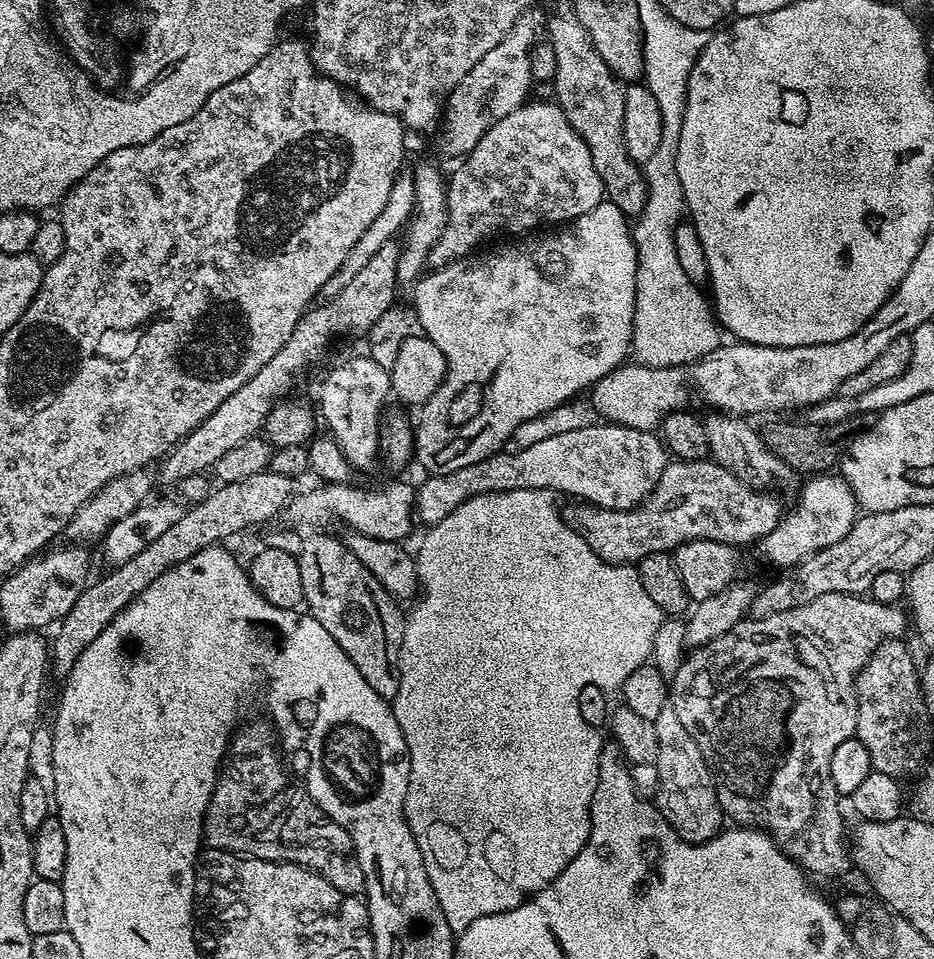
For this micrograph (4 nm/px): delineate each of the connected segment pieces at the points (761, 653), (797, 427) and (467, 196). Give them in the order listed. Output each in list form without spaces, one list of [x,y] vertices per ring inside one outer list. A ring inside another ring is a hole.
[[[828,593],[822,594],[820,597],[816,598],[815,603],[808,604],[804,606],[798,606],[800,609],[800,616],[792,616],[792,624],[788,624],[788,636],[792,636],[792,656],[800,656],[800,664],[796,664],[796,668],[792,668],[792,676],[780,676],[780,624],[768,624],[768,616],[766,618],[758,618],[753,620],[751,618],[745,618],[740,621],[740,623],[734,625],[732,629],[729,630],[726,634],[722,634],[718,638],[714,638],[712,642],[707,645],[706,652],[708,656],[696,656],[700,654],[692,654],[683,661],[680,669],[670,680],[670,703],[672,704],[674,711],[678,714],[679,721],[682,722],[683,726],[686,726],[687,733],[694,738],[698,744],[698,748],[702,752],[702,758],[705,759],[705,764],[712,773],[713,784],[717,790],[718,802],[721,803],[721,810],[724,812],[725,817],[733,825],[736,826],[747,826],[750,828],[759,828],[768,833],[772,837],[774,843],[780,847],[787,854],[791,856],[797,864],[800,865],[807,873],[810,873],[813,877],[816,876],[844,876],[848,872],[848,860],[850,864],[850,852],[846,847],[846,832],[844,836],[844,816],[840,813],[840,803],[842,803],[842,797],[839,792],[837,792],[836,787],[834,786],[834,780],[830,778],[830,758],[834,754],[834,750],[838,750],[838,745],[847,740],[853,739],[856,735],[856,676],[864,668],[865,662],[868,661],[868,658],[874,654],[874,650],[878,645],[884,643],[885,640],[894,640],[900,637],[903,637],[905,634],[904,627],[909,627],[910,620],[906,615],[905,609],[903,612],[903,607],[897,606],[895,604],[883,604],[877,600],[869,598],[867,595],[852,595],[850,593]],[[808,640],[812,640],[812,644],[816,644],[816,652],[812,652],[812,656],[808,656]]]
[[[863,415],[851,416],[849,420],[843,420],[837,424],[810,424],[803,419],[788,420],[792,418],[776,418],[773,424],[762,428],[762,435],[766,447],[786,466],[790,466],[797,474],[824,474],[835,469],[840,463],[844,451],[848,449],[848,443],[855,436],[860,435],[866,427],[866,420]]]
[[[534,100],[525,102],[518,110],[506,114],[506,118],[490,126],[490,130],[482,134],[478,146],[463,157],[461,164],[464,165],[447,181],[448,219],[444,222],[438,242],[428,255],[428,264],[433,269],[444,268],[463,256],[471,256],[484,246],[479,244],[496,240],[499,236],[520,238],[545,226],[567,225],[605,200],[604,183],[598,170],[594,170],[594,158],[590,158],[590,150],[586,150],[586,144],[574,126],[570,126],[560,105]]]

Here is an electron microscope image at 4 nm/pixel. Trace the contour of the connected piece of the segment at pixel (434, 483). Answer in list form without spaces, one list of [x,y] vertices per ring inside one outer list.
[[[611,422],[591,423],[585,428],[567,431],[566,434],[556,434],[554,438],[546,438],[535,446],[516,448],[495,452],[482,462],[474,462],[474,466],[462,466],[462,470],[454,470],[450,474],[428,474],[423,478],[420,488],[414,492],[414,516],[424,526],[437,524],[446,514],[458,510],[462,502],[474,498],[478,494],[505,492],[506,490],[530,490],[545,488],[557,494],[565,492],[568,496],[577,496],[577,501],[606,510],[630,510],[639,508],[648,496],[658,486],[658,478],[662,478],[662,470],[669,463],[670,456],[666,445],[656,432],[643,432],[627,428]]]

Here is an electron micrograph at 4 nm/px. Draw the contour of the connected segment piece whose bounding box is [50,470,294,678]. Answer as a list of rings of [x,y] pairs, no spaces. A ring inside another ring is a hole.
[[[269,470],[253,474],[250,478],[242,478],[242,482],[230,482],[213,487],[204,501],[191,505],[177,518],[170,530],[163,532],[141,553],[108,570],[112,572],[106,573],[101,580],[93,579],[82,590],[78,602],[74,602],[70,614],[66,614],[63,620],[59,621],[55,629],[56,637],[51,637],[51,675],[67,678],[74,662],[78,662],[82,650],[86,650],[86,646],[94,642],[94,638],[98,638],[98,634],[106,630],[108,623],[138,594],[142,594],[142,590],[146,590],[146,586],[150,586],[154,578],[186,562],[186,558],[194,558],[198,550],[228,542],[224,540],[238,535],[243,528],[256,528],[259,524],[274,519],[279,512],[281,515],[294,499],[292,484],[293,477],[274,474]]]

